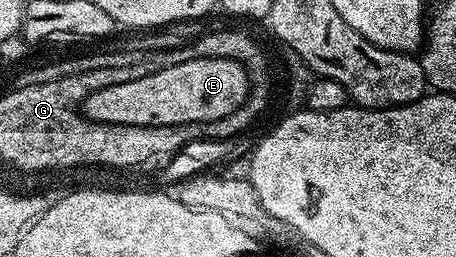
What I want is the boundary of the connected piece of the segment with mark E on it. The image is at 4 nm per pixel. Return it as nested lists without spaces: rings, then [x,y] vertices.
[[[192,59],[173,64],[171,68],[162,68],[150,76],[94,91],[83,100],[80,110],[93,123],[129,127],[181,127],[187,123],[211,123],[240,109],[250,95],[250,84],[245,66],[235,59]]]

